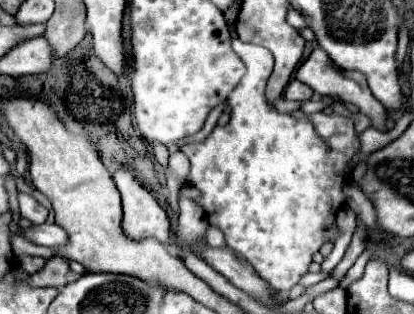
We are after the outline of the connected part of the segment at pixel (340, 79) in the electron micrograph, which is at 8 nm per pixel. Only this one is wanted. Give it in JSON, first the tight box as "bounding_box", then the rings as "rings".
{"bounding_box":[295,47,387,129],"rings":[[[321,47],[313,49],[311,55],[297,67],[297,73],[295,77],[303,83],[307,83],[315,93],[319,95],[327,95],[327,97],[339,97],[343,103],[353,103],[359,107],[361,113],[365,113],[367,117],[371,117],[373,121],[373,127],[377,129],[383,129],[383,123],[387,119],[387,109],[371,95],[369,87],[367,87],[367,81],[365,81],[365,75],[363,73],[357,73],[357,71],[343,71],[339,69],[329,57],[325,51],[321,51]]]}

